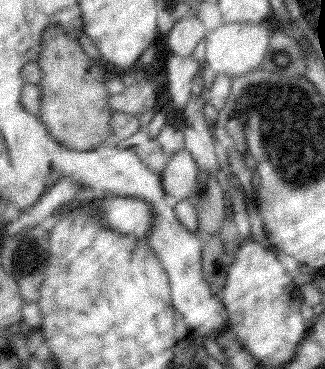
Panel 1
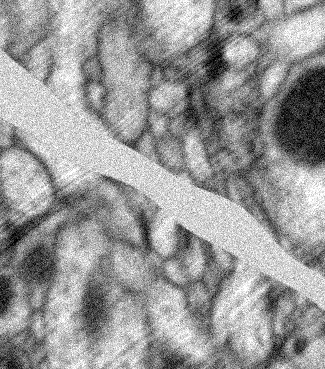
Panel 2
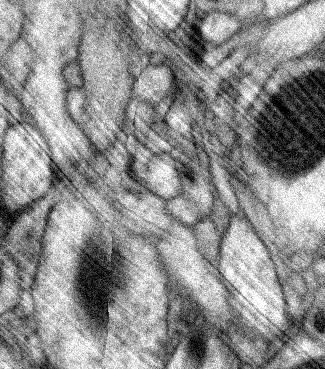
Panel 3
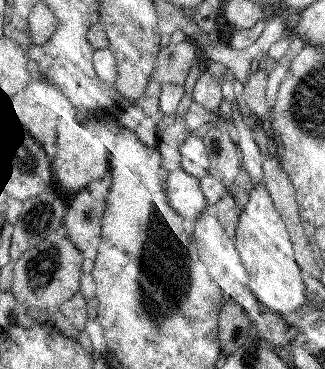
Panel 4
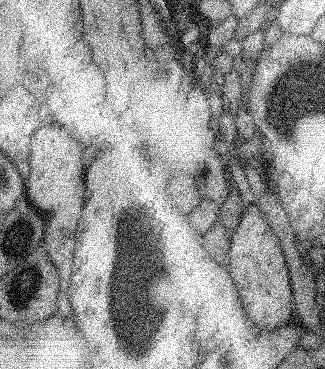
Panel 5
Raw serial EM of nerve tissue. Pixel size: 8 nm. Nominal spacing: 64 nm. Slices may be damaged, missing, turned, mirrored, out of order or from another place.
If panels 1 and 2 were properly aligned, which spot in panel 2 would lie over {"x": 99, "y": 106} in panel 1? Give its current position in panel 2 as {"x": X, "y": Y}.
{"x": 141, "y": 100}

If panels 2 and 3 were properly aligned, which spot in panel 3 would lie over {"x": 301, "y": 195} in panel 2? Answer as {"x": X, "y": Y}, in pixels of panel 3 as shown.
{"x": 280, "y": 209}

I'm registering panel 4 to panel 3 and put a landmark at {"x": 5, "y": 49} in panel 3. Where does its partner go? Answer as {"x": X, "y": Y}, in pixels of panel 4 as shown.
{"x": 22, "y": 14}

